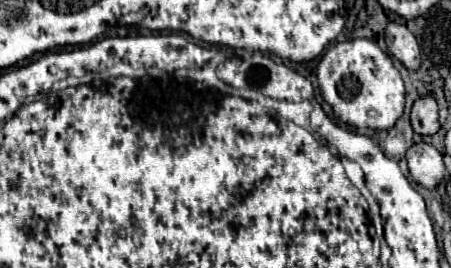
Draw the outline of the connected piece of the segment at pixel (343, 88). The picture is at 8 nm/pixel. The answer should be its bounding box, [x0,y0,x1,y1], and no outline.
[318,38,404,130]

